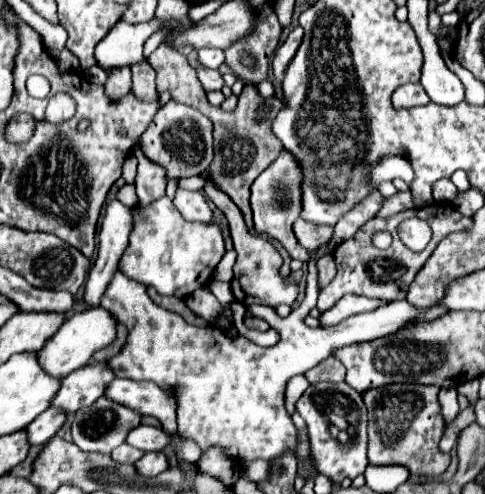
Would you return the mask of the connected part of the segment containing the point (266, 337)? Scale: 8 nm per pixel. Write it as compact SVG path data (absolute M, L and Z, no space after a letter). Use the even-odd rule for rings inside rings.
M236 319L236 329L238 329L238 333L242 333L248 339L254 339L262 347L272 347L272 345L278 343L278 335L276 335L274 329L268 329L266 333L262 333L262 331L248 331L244 327L244 323L242 323L242 319Z

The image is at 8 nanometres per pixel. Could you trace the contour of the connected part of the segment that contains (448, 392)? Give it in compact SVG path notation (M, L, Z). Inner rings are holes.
M452 387L440 389L440 405L442 405L442 411L444 411L444 421L450 423L456 417L456 413L460 411L458 401L456 401L456 389L452 389Z

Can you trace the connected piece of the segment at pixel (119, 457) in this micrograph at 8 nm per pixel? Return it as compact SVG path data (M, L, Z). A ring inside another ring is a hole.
M122 443L120 447L116 447L116 449L110 453L110 457L112 457L114 461L118 461L118 463L136 463L142 455L144 455L144 451L134 449L134 447L126 445L126 443Z

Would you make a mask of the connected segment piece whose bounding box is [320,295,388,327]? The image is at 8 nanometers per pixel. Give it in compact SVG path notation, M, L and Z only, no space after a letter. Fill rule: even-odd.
M344 295L332 309L328 309L326 313L320 315L320 321L324 327L332 327L338 325L340 321L344 321L346 317L364 313L364 311L374 311L376 307L382 307L388 301L382 299L370 299L370 297L358 297L358 295Z

